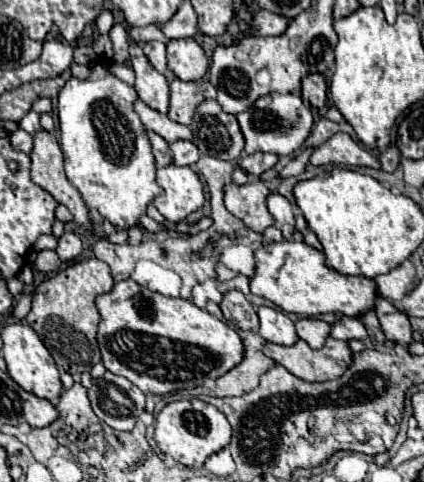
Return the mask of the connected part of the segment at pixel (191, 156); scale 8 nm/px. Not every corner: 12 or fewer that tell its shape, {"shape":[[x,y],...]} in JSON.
{"shape":[[188,140],[172,148],[176,166],[194,166],[200,150]]}

